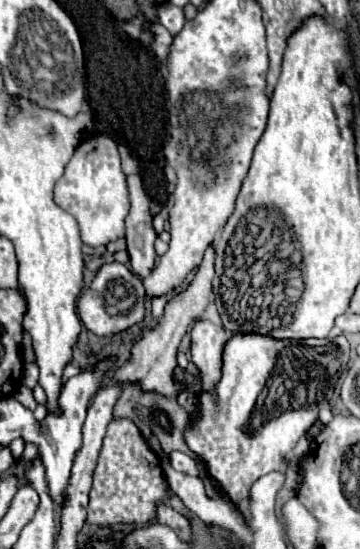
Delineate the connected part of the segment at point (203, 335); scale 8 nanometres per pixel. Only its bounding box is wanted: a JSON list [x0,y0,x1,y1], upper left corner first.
[190,319,228,391]

